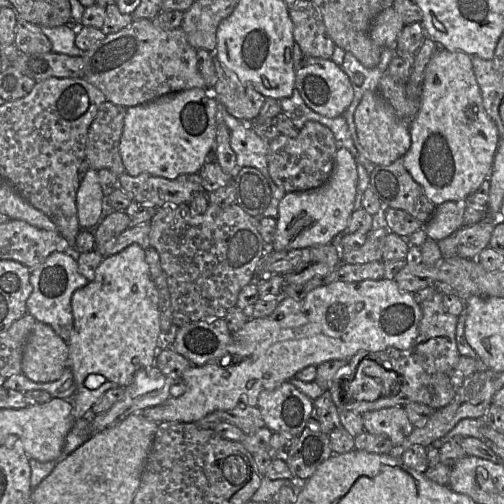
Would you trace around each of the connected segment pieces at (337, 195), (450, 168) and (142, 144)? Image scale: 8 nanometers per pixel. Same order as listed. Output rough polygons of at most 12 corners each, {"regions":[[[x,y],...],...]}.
{"regions":[[[355,157],[325,184],[285,193],[273,250],[331,244],[354,210]],[[471,57],[425,69],[403,164],[438,206],[488,179],[499,143]],[[192,88],[127,108],[126,172],[198,174],[218,101]]]}

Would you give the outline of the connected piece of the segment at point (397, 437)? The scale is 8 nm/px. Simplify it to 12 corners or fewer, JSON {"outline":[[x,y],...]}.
{"outline":[[403,407],[362,415],[364,431],[384,434],[394,446],[414,426]]}

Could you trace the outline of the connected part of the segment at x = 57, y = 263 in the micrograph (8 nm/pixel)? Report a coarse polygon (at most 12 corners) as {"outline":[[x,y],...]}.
{"outline":[[74,253],[31,269],[27,313],[68,343],[72,295],[89,281]]}

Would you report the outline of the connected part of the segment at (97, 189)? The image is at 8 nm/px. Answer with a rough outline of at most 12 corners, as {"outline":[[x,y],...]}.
{"outline":[[89,168],[76,194],[82,228],[103,218],[98,172]]}

